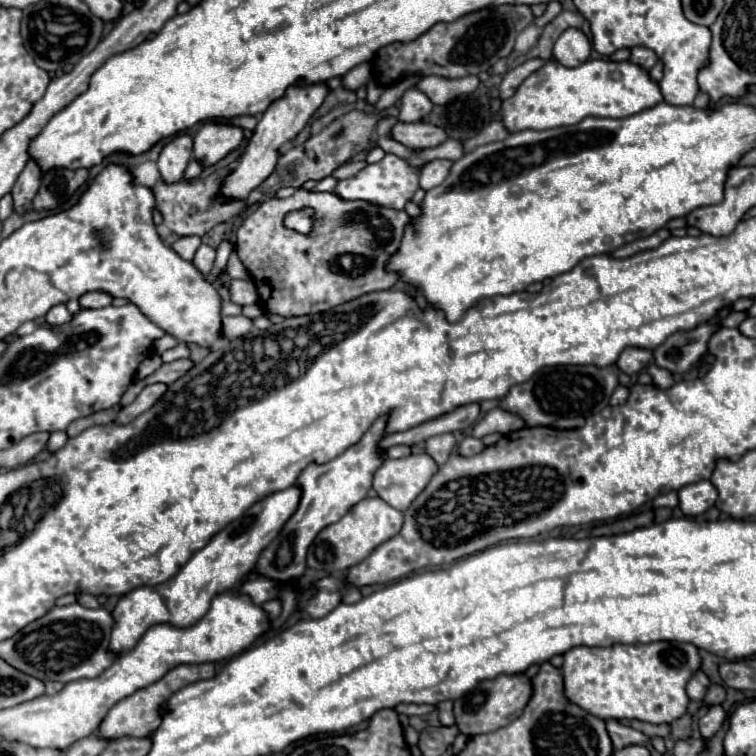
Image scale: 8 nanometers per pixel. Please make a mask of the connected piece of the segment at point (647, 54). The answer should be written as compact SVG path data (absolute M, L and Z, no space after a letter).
M636 46L636 48L632 48L632 56L630 56L630 60L632 60L632 62L638 62L642 68L650 70L650 68L658 62L658 56L656 56L656 52L650 50L650 48Z

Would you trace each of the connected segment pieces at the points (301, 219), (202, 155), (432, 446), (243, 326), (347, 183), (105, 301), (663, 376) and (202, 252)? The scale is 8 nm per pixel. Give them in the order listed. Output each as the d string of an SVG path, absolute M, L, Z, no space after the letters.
M302 208L288 212L284 218L284 226L290 230L296 230L300 234L310 234L314 226L314 210L312 208Z
M206 122L194 138L194 158L198 158L202 166L212 166L238 148L240 142L242 128L224 122Z
M440 434L440 436L432 436L426 440L426 452L436 460L438 466L444 466L446 460L450 458L452 450L454 450L454 436L452 434Z
M242 314L237 316L223 316L222 324L224 324L222 332L224 332L224 338L226 338L226 340L244 336L244 334L248 334L250 328L252 328L252 320Z
M386 154L380 162L368 164L356 176L338 180L336 188L332 192L336 196L340 196L342 200L364 200L368 204L394 208L394 210L404 210L406 202L412 200L414 192L420 188L418 178L420 178L420 168L412 166L408 160L404 160L404 158L396 156L396 154Z
M88 292L80 298L80 308L104 308L112 304L112 296L106 292Z
M652 364L652 366L648 368L648 372L650 372L650 376L652 376L652 380L654 380L654 384L656 384L656 386L670 388L670 386L674 384L674 376L672 376L672 372L670 372L670 370L664 370L664 368L660 368L660 366Z
M202 244L202 246L196 250L192 264L194 264L202 274L208 274L208 272L212 270L212 266L214 266L214 258L216 258L216 250L210 248L210 246L206 246L206 244Z

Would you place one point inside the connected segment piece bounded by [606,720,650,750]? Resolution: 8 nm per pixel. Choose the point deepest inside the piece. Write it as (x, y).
(622, 736)

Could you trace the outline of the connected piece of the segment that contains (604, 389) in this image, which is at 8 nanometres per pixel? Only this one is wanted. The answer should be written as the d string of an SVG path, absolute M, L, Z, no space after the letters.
M556 366L542 368L528 382L522 382L510 390L510 394L500 402L504 410L520 414L526 420L526 426L552 426L556 420L566 416L588 418L608 406L614 388L620 384L618 366Z

